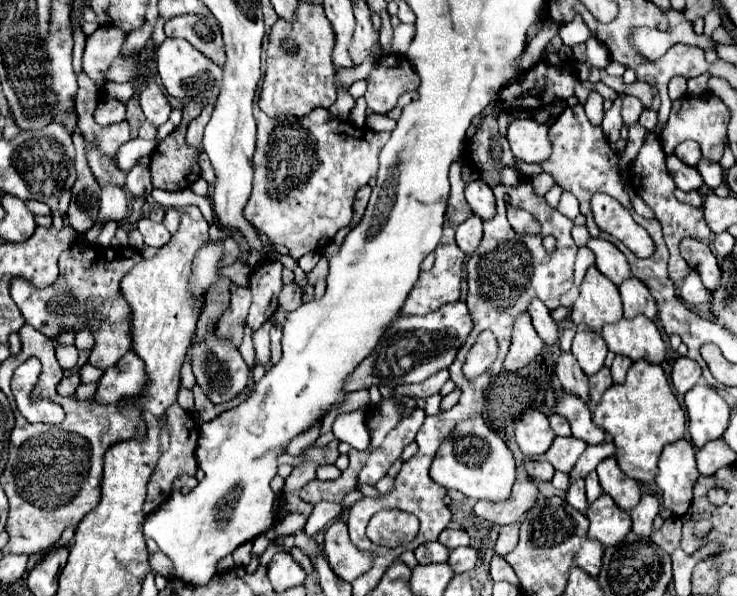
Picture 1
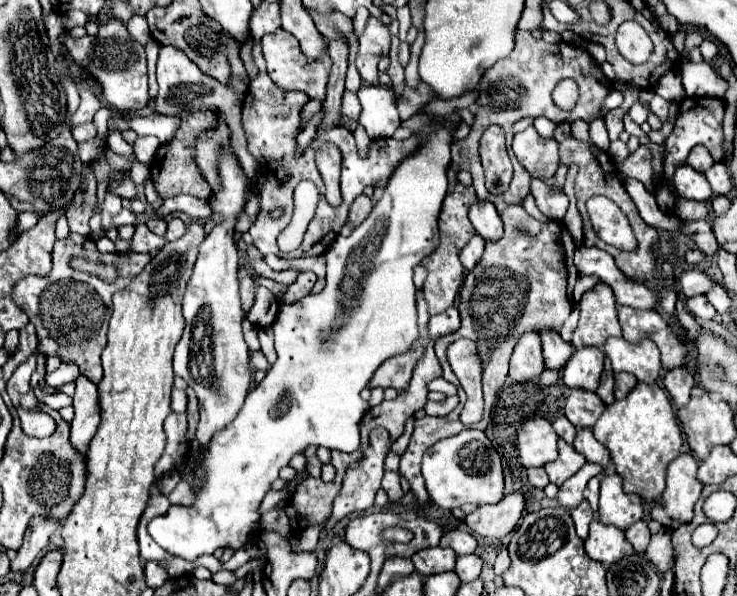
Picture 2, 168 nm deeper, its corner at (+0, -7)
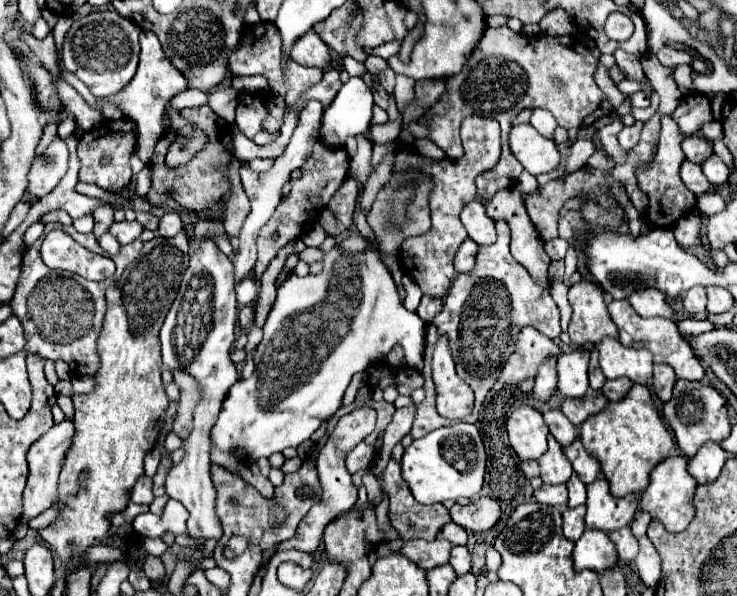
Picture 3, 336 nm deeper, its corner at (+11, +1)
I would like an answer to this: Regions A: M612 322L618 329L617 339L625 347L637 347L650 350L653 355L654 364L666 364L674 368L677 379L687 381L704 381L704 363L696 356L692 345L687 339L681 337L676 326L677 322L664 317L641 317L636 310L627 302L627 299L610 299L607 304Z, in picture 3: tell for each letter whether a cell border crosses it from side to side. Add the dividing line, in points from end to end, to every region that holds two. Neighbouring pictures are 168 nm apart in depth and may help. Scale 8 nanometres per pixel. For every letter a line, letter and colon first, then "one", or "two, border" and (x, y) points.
A: one

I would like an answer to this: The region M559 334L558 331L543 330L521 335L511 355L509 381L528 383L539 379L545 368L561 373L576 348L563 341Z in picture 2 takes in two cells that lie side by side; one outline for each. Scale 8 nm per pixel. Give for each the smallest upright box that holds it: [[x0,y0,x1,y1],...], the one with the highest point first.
[[538,330,576,372],[509,332,545,383]]

